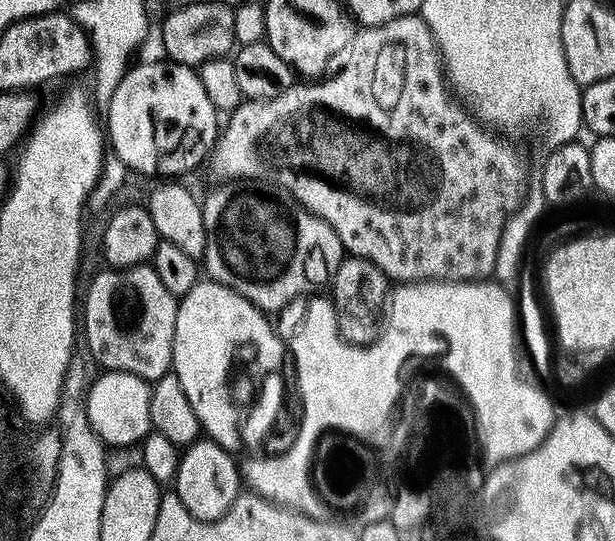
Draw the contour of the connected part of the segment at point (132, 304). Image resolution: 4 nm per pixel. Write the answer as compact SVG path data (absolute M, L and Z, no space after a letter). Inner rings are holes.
M152 265L104 268L89 282L89 291L83 294L83 334L89 337L89 350L95 361L105 370L122 370L152 384L170 373L173 364L175 316L178 299L163 288Z

